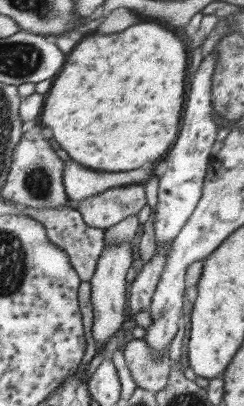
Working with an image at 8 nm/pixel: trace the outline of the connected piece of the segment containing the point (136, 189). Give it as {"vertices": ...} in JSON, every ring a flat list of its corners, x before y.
{"vertices":[[132,185,90,195,77,201,76,209,89,227,104,230,139,213,146,203,144,186]]}

